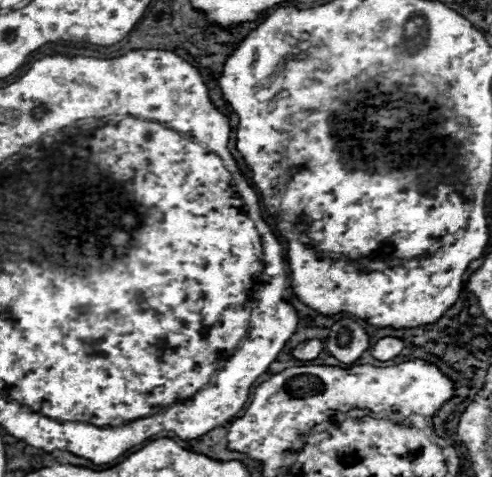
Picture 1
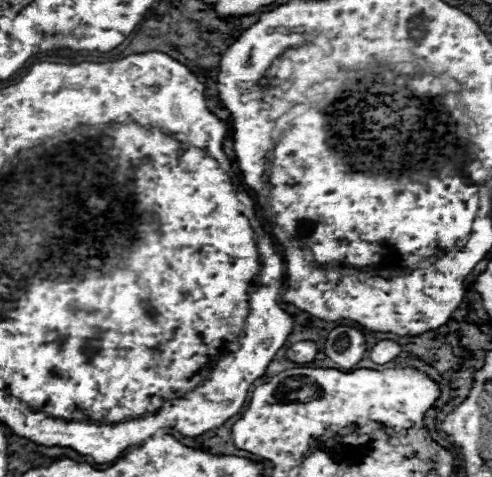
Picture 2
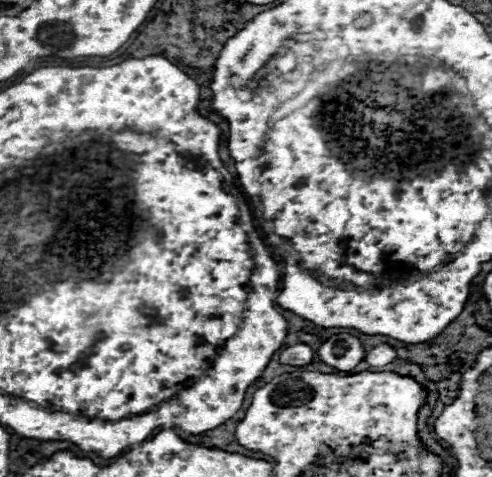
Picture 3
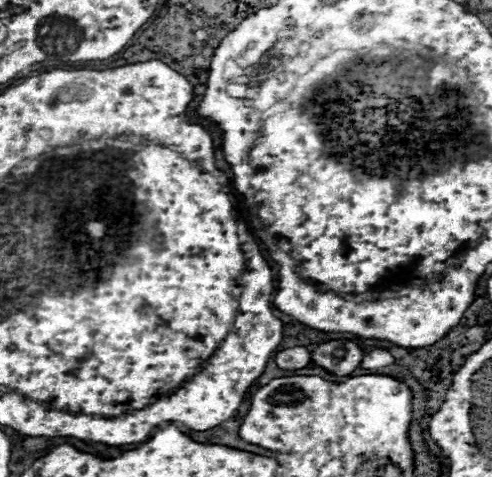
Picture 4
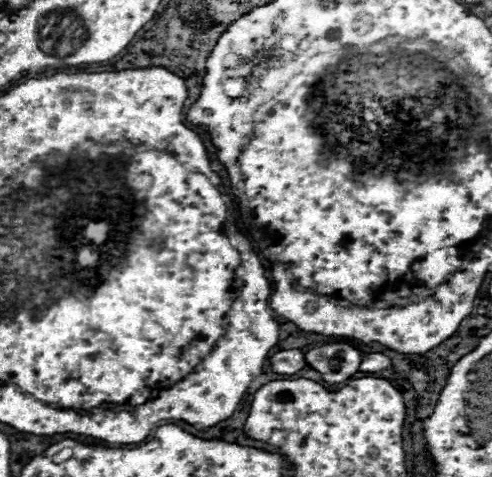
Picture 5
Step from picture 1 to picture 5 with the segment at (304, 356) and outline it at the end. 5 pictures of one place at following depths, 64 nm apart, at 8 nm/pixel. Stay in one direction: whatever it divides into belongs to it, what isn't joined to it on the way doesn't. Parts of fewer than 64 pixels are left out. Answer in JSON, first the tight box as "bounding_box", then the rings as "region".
{"bounding_box":[270,350,306,374],"region":[[[282,350],[270,356],[270,366],[276,374],[294,374],[306,366],[304,352],[300,350]]]}

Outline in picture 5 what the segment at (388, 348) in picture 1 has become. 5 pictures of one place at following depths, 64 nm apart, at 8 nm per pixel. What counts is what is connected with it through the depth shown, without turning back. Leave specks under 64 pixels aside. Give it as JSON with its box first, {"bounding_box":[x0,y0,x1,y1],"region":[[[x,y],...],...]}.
{"bounding_box":[360,354,390,372],"region":[[[366,354],[362,358],[362,364],[360,364],[360,372],[380,372],[380,370],[386,370],[390,366],[390,358],[384,356],[384,354]]]}

